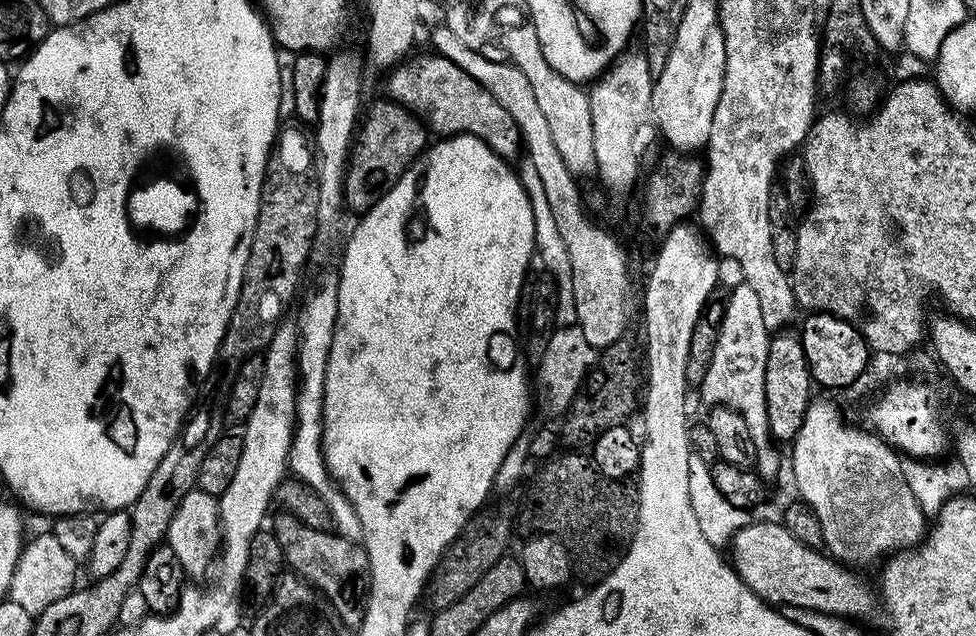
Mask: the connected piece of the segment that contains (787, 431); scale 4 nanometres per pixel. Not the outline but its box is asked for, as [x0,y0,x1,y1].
[766,334,814,442]

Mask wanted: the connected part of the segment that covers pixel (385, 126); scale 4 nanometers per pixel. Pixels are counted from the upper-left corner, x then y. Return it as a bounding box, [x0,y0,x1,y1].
[344,98,430,214]

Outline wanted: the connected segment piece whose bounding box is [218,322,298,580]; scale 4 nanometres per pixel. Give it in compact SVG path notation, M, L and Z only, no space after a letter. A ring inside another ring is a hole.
M281 323L274 338L263 353L264 369L258 402L250 410L250 418L242 425L242 458L234 474L234 482L218 498L224 576L236 580L248 571L248 551L254 534L261 531L264 511L273 503L276 488L289 471L288 455L292 449L292 434L296 431L296 345L298 328L295 323ZM244 431L244 432L243 432Z

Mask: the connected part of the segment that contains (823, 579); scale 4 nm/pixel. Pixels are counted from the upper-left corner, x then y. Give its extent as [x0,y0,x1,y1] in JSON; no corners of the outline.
[730,522,871,618]

